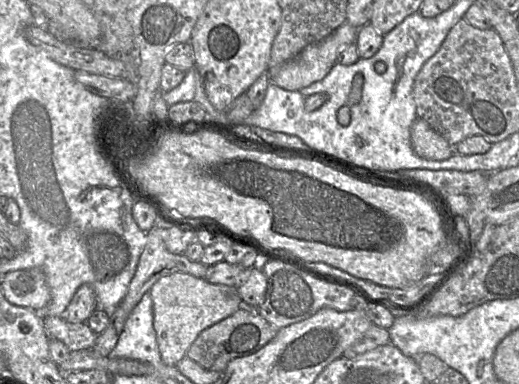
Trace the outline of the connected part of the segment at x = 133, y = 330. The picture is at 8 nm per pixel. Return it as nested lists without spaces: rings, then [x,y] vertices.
[[[147,292],[127,318],[118,342],[108,357],[128,358],[152,364],[162,362],[153,321],[153,302]]]

